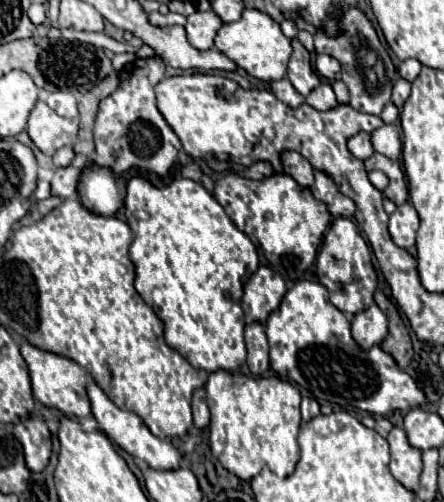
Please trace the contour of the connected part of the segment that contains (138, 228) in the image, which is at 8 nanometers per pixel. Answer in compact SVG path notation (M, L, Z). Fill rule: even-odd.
M133 177L129 183L127 183L127 197L125 197L125 217L127 217L127 223L131 227L131 231L135 233L135 241L131 243L131 249L129 249L129 255L131 255L131 261L135 263L137 267L137 279L135 279L135 289L137 293L145 299L147 305L153 307L153 311L159 315L159 319L165 323L165 341L177 349L195 369L201 369L205 373L211 373L211 371L237 371L243 363L245 363L245 357L247 357L247 349L245 349L245 341L243 341L243 329L245 329L245 319L243 319L243 309L241 309L241 297L243 297L243 283L259 269L259 253L257 253L257 247L253 245L253 241L243 233L239 231L233 221L227 217L225 209L217 203L217 199L201 185L201 183L195 183L191 179L175 179L169 187L163 187L163 189L157 189L153 187L149 181L141 179L141 177Z

